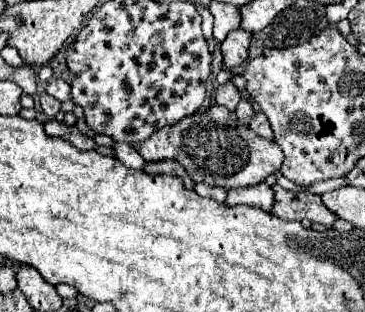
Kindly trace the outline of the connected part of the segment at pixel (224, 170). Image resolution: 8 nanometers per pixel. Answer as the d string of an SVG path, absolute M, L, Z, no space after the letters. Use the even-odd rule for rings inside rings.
M218 105L158 129L148 141L134 145L134 149L146 161L178 159L194 183L208 183L224 189L258 185L270 173L276 173L284 161L284 153L274 141L256 137L248 127L240 125L236 113Z

